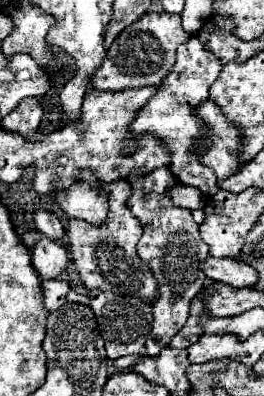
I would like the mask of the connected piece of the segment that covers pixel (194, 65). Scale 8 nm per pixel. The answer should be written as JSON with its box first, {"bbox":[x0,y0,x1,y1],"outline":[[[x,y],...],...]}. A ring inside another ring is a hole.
{"bbox":[128,35,222,197],"outline":[[[196,35],[190,37],[190,41],[178,45],[176,63],[172,65],[172,71],[162,79],[156,95],[152,95],[150,101],[146,101],[146,105],[138,111],[128,129],[130,135],[134,133],[134,137],[150,133],[156,139],[160,139],[172,157],[170,171],[174,173],[174,177],[178,177],[178,181],[182,181],[184,185],[198,187],[206,197],[212,197],[218,191],[218,185],[214,171],[198,161],[196,139],[208,145],[208,137],[206,137],[206,125],[202,127],[202,123],[192,115],[192,111],[198,103],[208,99],[208,89],[218,79],[220,69],[222,63],[198,41],[198,37]]]}

